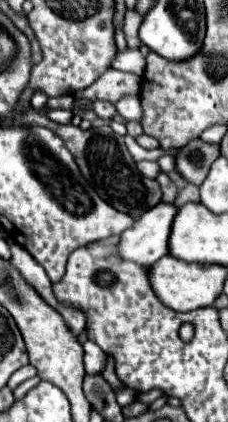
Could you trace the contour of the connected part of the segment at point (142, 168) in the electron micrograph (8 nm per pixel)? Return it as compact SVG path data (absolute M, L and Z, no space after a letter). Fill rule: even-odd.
M152 161L140 162L138 163L137 168L142 175L150 179L156 179L156 177L158 177L158 171L160 171L158 163Z

